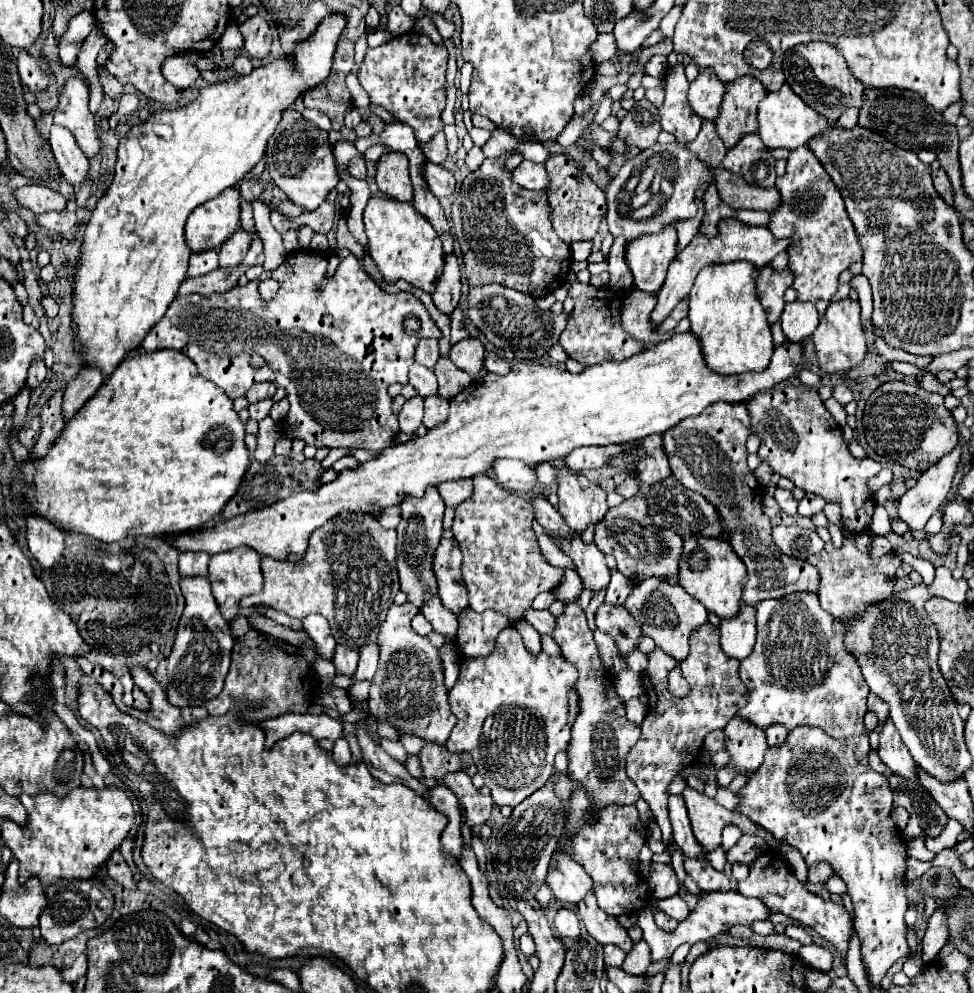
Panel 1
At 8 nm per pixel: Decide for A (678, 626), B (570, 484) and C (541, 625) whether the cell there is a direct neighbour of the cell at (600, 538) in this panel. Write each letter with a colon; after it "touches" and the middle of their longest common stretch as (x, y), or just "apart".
A: touches (654, 576)
B: touches (603, 516)
C: apart

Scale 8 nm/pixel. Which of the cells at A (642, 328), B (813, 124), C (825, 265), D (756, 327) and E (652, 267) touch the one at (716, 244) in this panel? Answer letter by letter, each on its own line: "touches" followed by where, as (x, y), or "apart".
A: touches (653, 309)
B: apart
C: touches (778, 237)
D: touches (718, 263)
E: touches (666, 273)

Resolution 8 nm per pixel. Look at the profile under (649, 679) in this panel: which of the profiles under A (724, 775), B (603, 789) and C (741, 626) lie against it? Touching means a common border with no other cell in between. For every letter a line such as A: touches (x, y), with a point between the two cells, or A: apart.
A: touches (729, 720)
B: touches (625, 764)
C: touches (723, 650)

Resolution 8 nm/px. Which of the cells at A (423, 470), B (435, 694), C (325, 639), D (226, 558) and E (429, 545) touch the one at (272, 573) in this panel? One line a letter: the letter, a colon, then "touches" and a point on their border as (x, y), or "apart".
A: touches (313, 532)
B: touches (382, 621)
C: touches (326, 620)
D: touches (262, 583)
E: touches (396, 559)

